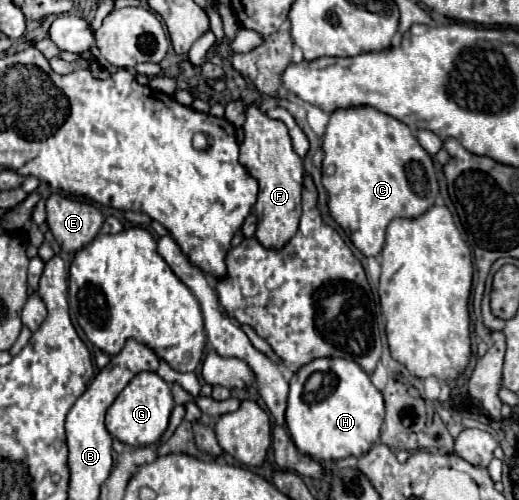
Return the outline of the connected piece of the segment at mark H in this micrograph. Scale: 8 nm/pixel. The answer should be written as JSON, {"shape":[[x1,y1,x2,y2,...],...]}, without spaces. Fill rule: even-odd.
{"shape":[[317,358,309,364,305,364,303,368,299,368,291,382,289,382,291,390,289,390,289,398,287,398,287,410,285,410,285,422,291,434,291,440,295,442,297,450,305,456,313,456,317,462,335,462,335,460,343,460,349,456,363,456,379,438,381,434,381,424,383,424,383,416,385,416,385,406,383,406,383,396,381,392,373,386,369,374,353,360,345,360,345,358],[313,374,321,374,321,382,319,384,309,384]]}

